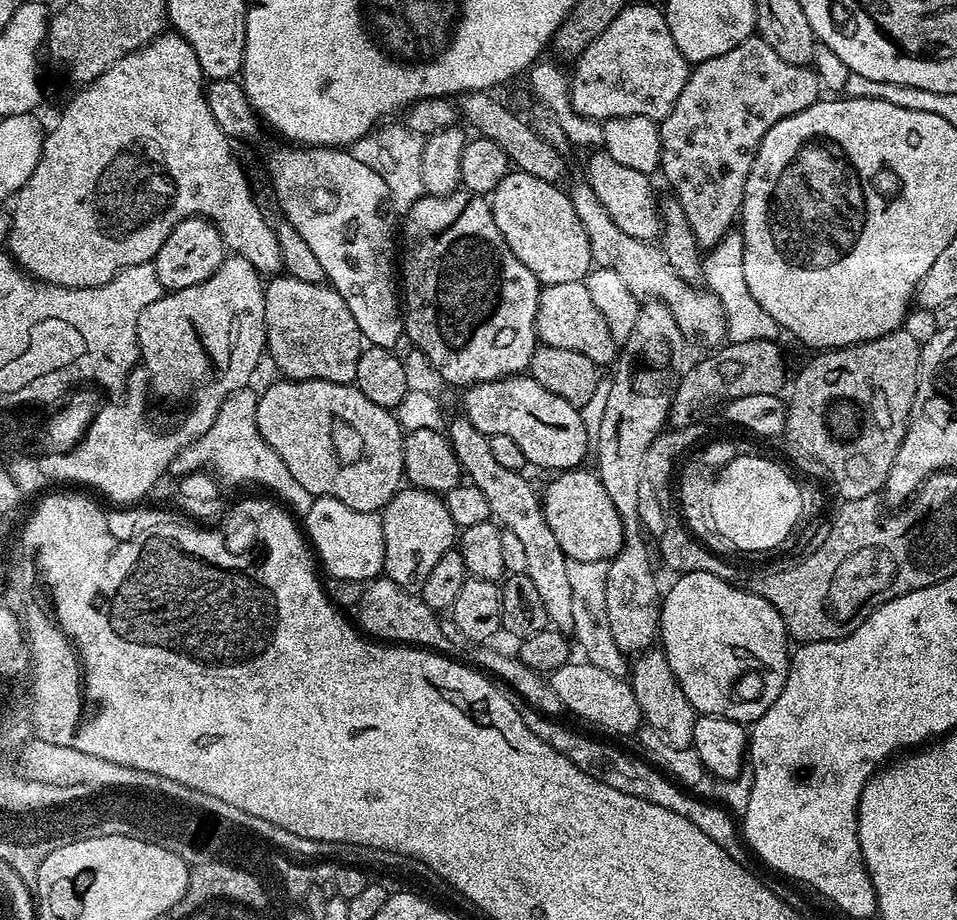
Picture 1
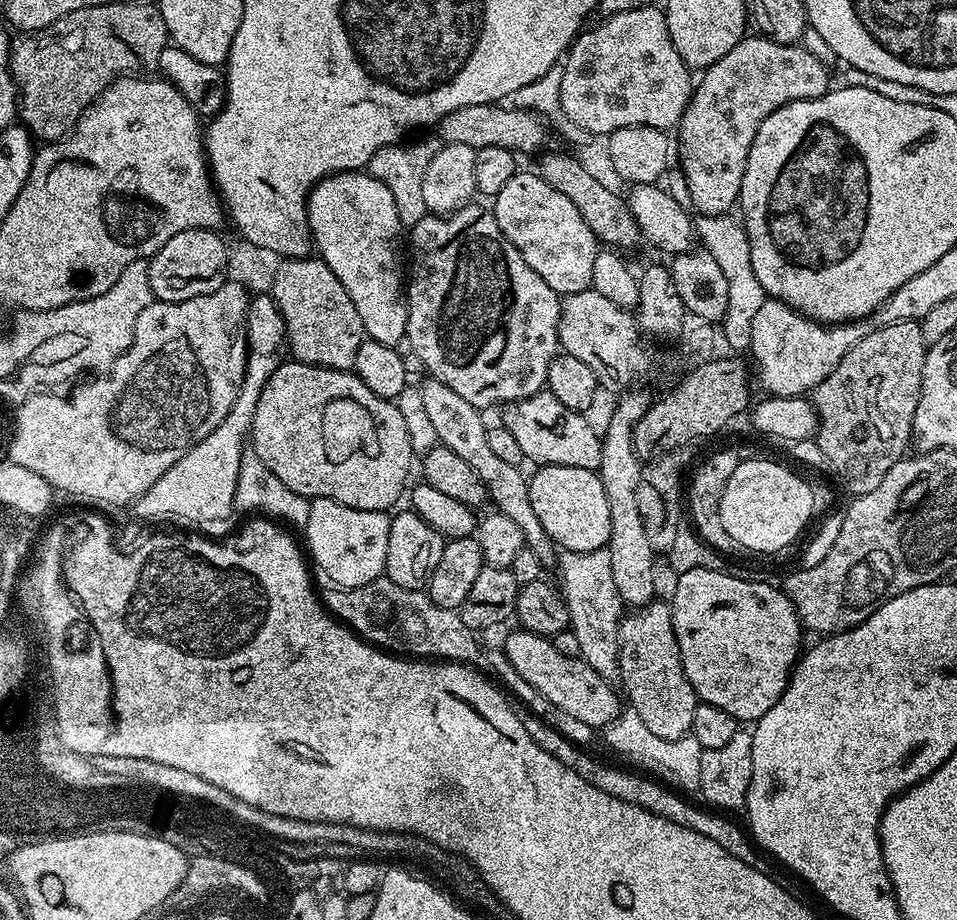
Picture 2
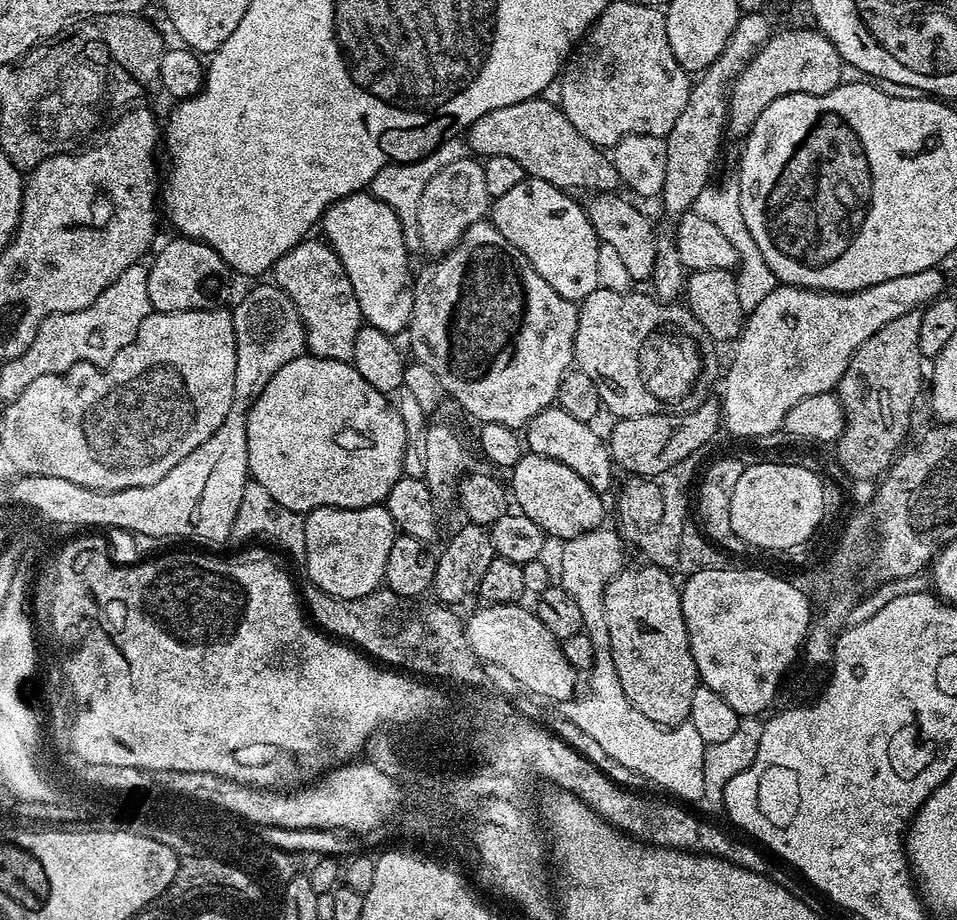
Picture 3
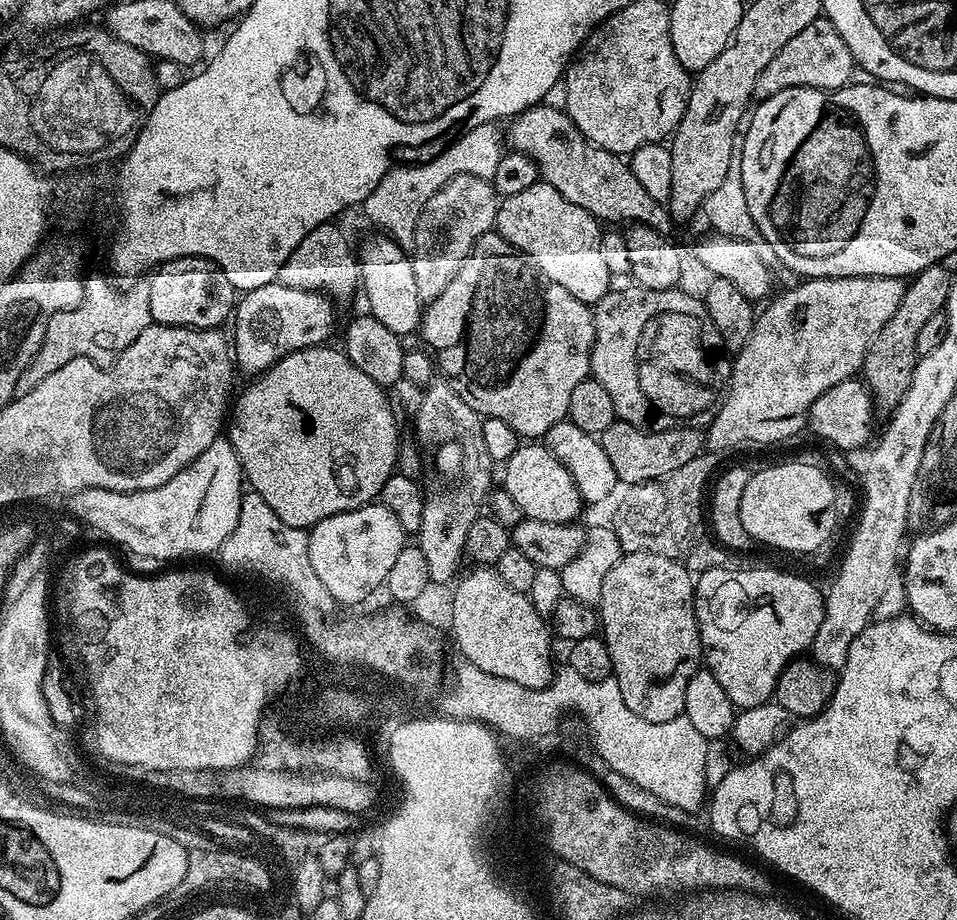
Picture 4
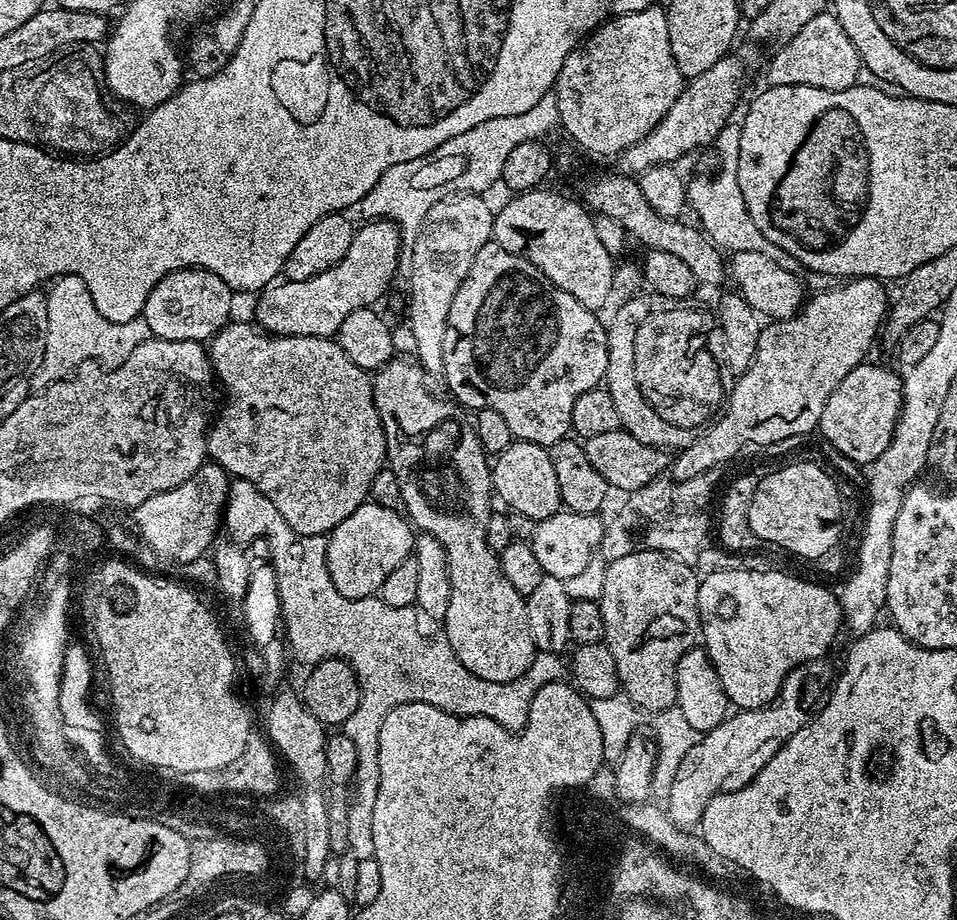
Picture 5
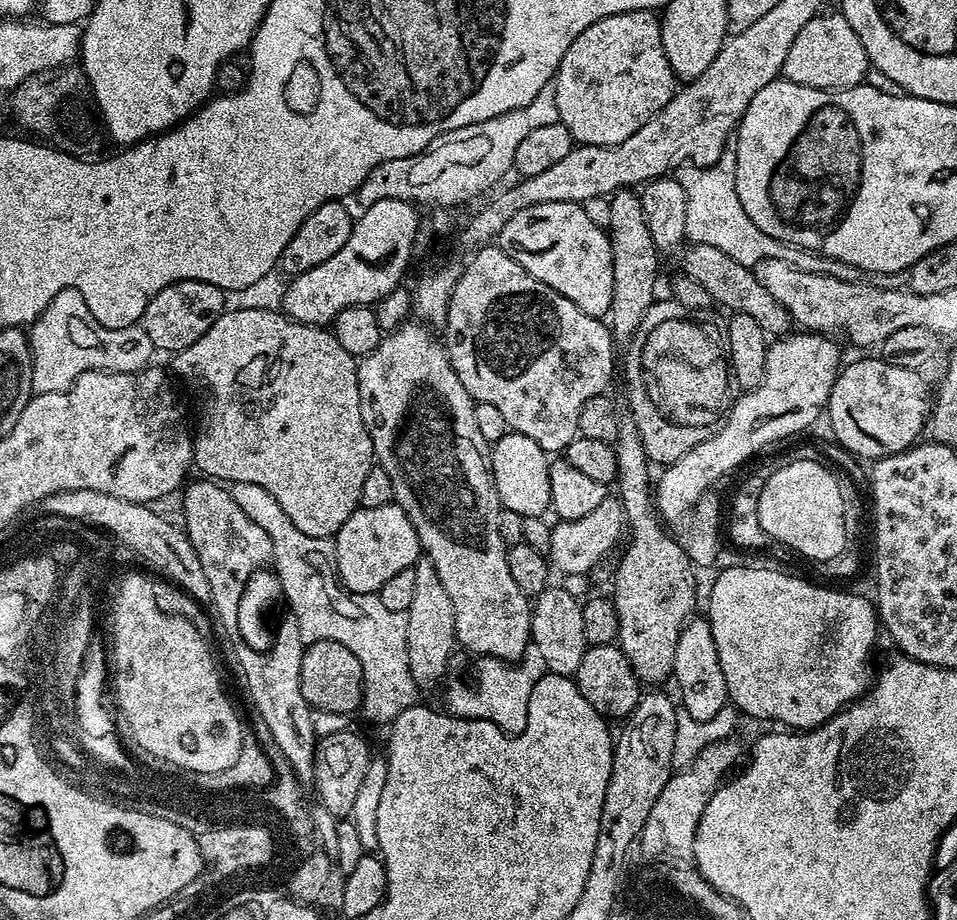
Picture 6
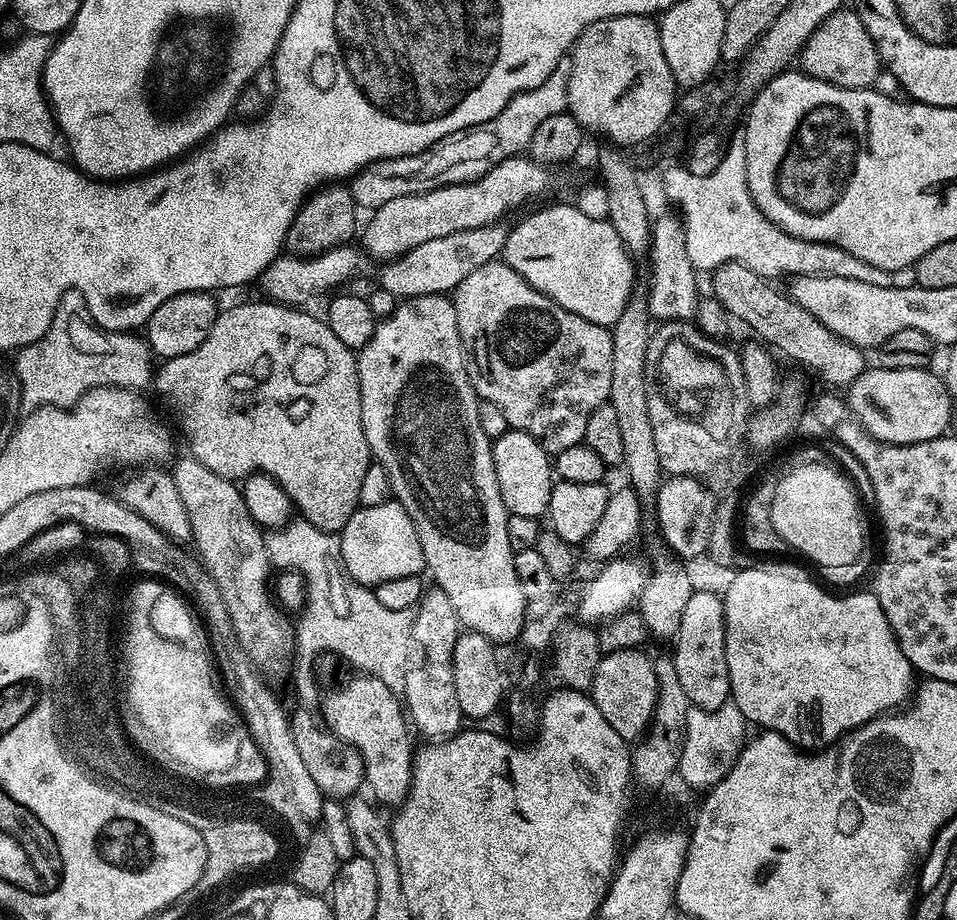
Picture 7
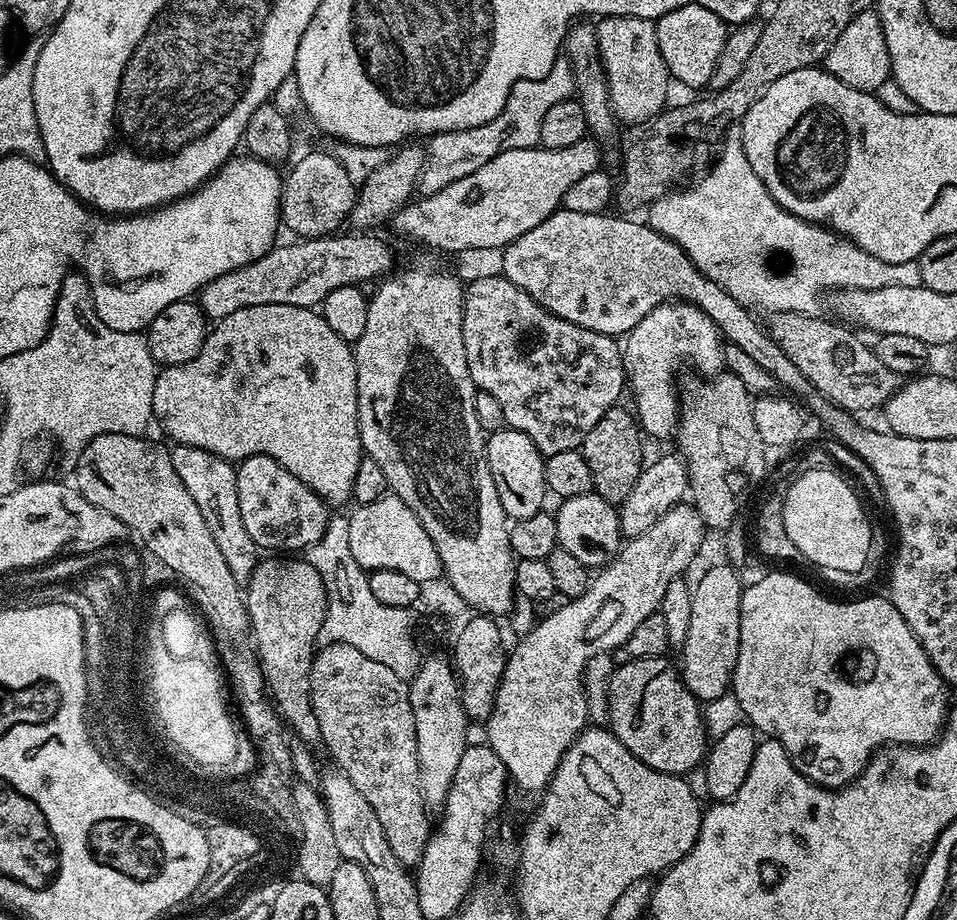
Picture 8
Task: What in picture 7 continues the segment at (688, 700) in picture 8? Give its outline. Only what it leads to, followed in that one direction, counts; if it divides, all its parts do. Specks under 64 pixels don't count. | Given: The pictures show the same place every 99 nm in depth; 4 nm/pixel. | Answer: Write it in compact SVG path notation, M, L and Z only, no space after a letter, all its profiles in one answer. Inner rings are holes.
M640 648L614 650L601 655L598 670L594 670L594 682L590 689L592 701L602 710L602 718L618 730L623 740L636 742L647 733L652 715L656 712L656 699L660 680L654 674L653 657Z

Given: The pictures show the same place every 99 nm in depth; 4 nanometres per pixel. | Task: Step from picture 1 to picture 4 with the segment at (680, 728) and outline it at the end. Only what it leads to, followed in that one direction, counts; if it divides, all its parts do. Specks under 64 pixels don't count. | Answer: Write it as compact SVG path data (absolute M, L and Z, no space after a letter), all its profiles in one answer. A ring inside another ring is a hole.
M624 552L606 574L598 603L598 624L610 650L612 676L622 690L622 702L646 722L670 722L684 715L686 682L702 664L700 631L696 621L694 576L679 559L654 552Z

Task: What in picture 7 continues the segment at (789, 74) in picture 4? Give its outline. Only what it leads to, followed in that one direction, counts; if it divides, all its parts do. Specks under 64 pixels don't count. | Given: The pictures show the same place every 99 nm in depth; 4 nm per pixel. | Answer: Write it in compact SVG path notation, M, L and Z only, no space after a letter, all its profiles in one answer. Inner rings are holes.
M848 6L830 14L830 18L816 27L814 34L810 34L800 49L798 64L804 75L843 88L873 87L882 70L880 55L874 46L874 38L870 38L870 30L866 30L860 13Z

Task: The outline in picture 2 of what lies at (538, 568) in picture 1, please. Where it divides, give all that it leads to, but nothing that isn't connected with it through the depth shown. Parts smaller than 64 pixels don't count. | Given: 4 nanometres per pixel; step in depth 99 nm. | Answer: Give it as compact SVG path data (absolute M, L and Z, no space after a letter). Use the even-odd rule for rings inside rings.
M431 378L425 379L425 383L421 383L419 387L422 394L422 402L424 404L424 411L427 413L436 434L437 441L450 450L453 450L460 458L465 459L467 463L473 468L480 478L482 478L483 484L487 488L489 501L491 505L502 514L505 514L506 518L513 520L520 530L522 530L525 547L532 549L540 560L541 565L548 566L548 563L555 561L556 547L553 541L546 534L546 530L542 527L542 522L538 520L538 516L534 512L534 506L530 501L530 492L527 478L522 474L523 471L520 468L516 468L510 464L510 462L503 461L502 458L496 457L492 452L488 436L487 423L484 424L484 420L481 416L481 411L474 407L472 403L467 402L466 398L459 397L454 390L446 386L445 383L438 382Z

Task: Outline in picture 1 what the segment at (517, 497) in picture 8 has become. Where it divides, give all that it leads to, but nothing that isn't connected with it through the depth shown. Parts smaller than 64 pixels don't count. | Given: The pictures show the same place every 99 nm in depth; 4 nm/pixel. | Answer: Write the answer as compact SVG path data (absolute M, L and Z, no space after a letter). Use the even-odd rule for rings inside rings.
M564 470L542 492L543 508L550 531L558 540L568 560L582 563L598 563L613 560L620 553L624 542L624 527L620 525L618 510L606 494L595 471Z

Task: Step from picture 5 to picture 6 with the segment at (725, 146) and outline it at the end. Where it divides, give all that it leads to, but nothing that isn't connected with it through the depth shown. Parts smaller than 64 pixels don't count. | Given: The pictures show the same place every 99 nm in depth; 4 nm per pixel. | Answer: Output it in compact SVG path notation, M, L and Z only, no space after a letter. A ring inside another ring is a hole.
M729 146L718 158L718 162L709 168L700 168L697 164L686 164L676 169L674 178L686 190L686 237L691 243L714 246L734 258L734 262L742 262L755 266L766 258L782 258L796 268L807 272L823 272L825 276L833 276L855 284L866 283L882 290L904 288L908 282L908 272L867 272L825 256L817 256L815 252L805 252L783 244L780 240L770 238L770 234L762 234L754 222L750 222L750 214L742 210L742 202L738 202L736 189L736 149Z

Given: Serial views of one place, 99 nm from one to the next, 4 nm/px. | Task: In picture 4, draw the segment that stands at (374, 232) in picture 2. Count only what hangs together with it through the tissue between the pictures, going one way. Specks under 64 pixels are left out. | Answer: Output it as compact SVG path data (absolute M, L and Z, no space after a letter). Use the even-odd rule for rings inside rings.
M381 232L372 235L376 236L370 237L358 250L362 294L364 292L366 296L369 313L393 330L396 336L404 338L419 329L422 315L422 301L415 285L411 257L391 236Z

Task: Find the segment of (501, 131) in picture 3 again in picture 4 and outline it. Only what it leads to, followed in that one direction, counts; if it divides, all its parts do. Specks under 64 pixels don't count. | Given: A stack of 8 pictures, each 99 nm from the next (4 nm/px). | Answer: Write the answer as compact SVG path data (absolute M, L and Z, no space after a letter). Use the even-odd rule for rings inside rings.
M541 102L511 117L511 124L512 129L506 132L511 151L534 158L543 183L554 186L554 190L558 190L566 202L582 206L582 210L600 222L613 220L616 223L613 225L616 226L641 224L650 230L671 233L674 221L669 216L667 207L646 194L645 188L638 183L638 178L634 178L629 161L625 157L615 156L610 150L602 150L587 140L563 108L551 108Z

